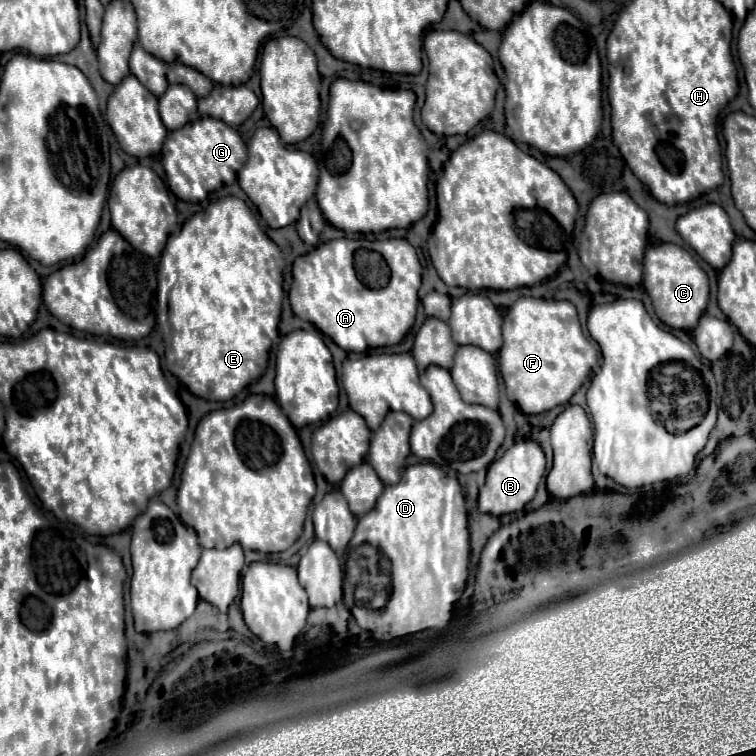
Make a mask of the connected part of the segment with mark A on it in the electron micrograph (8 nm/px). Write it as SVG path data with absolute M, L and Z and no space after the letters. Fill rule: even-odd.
M403 238L376 240L373 246L391 270L387 287L381 289L368 288L355 275L354 253L361 247L369 248L365 240L327 241L307 255L297 257L293 263L293 285L289 289L293 313L313 323L345 351L361 353L369 347L397 345L415 323L419 305L417 291L421 287L421 263L417 251Z

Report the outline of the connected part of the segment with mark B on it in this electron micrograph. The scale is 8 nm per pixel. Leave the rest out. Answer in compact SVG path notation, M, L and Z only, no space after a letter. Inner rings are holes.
M517 441L513 447L509 447L499 459L495 459L489 465L487 471L487 483L479 491L479 511L489 515L505 515L505 513L517 513L535 497L537 485L541 477L545 475L545 453L543 449L533 441Z

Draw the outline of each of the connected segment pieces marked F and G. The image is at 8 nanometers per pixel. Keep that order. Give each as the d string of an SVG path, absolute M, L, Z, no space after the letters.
M519 297L503 319L503 347L499 351L499 371L505 381L507 397L519 405L525 415L545 413L557 405L565 405L579 387L587 381L587 375L599 361L599 349L583 335L577 309L569 301L549 301Z
M201 117L195 123L189 123L187 127L175 131L173 135L168 135L163 145L163 167L167 173L167 183L169 189L183 201L203 201L209 193L221 189L225 183L233 183L237 171L243 167L243 163L247 161L247 147L243 143L243 139L239 137L239 133L229 127L227 123L219 121L219 119L211 119L211 117Z

